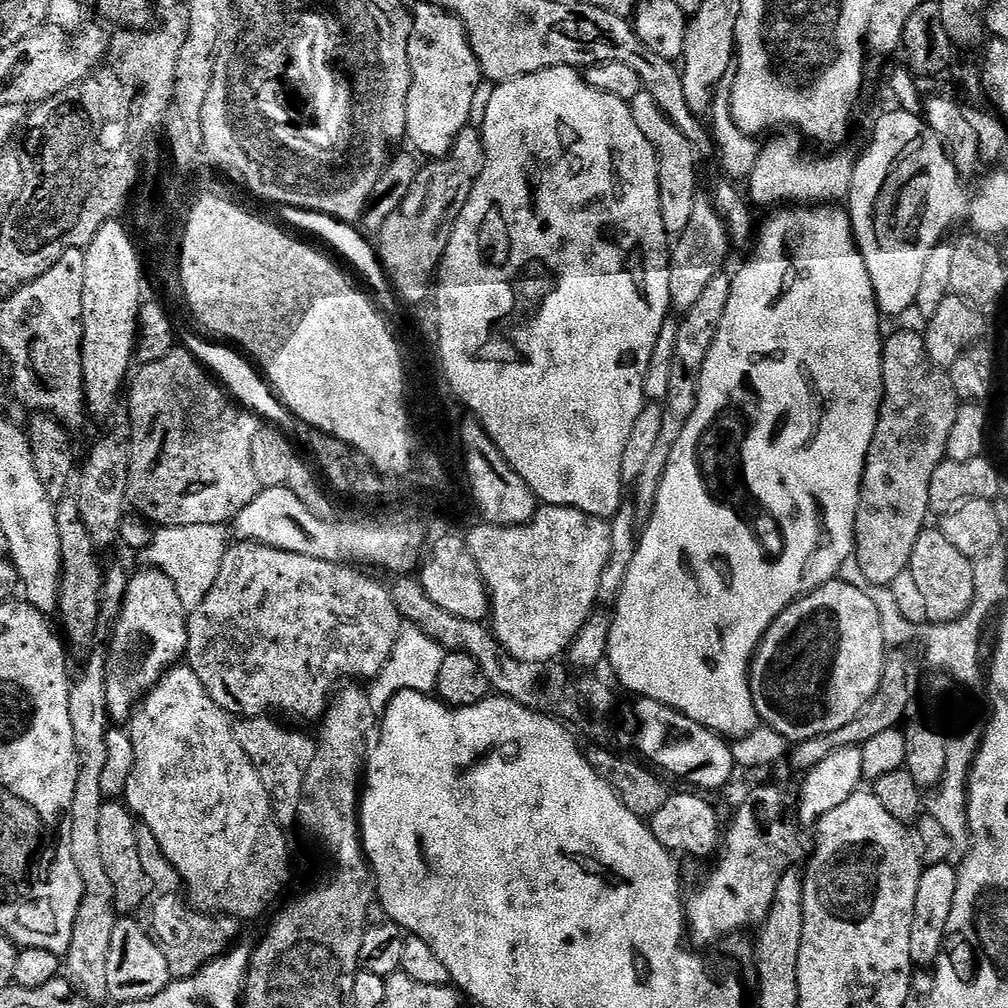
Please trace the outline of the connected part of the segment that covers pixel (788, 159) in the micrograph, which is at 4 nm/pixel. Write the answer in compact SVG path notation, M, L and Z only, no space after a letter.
M776 134L771 137L772 141L761 147L758 154L758 162L754 162L754 170L746 178L746 196L757 209L775 209L777 206L819 206L829 202L847 201L850 194L850 186L854 182L854 170L856 169L857 157L851 156L844 150L832 150L829 156L820 156L817 160L804 160L802 153L796 149L796 144L792 140L787 140L787 135Z

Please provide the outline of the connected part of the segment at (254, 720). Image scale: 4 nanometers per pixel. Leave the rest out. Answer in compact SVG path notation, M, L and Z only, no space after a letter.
M265 714L240 718L235 721L234 727L242 750L246 750L250 762L258 770L258 778L262 778L262 786L266 786L268 796L272 799L272 816L281 828L288 830L291 824L295 825L298 821L302 782L306 782L306 770L310 770L310 762L314 762L317 741L270 717Z

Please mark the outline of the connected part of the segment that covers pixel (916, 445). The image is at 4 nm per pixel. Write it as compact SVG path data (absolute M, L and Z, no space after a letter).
M896 332L884 340L882 350L882 378L884 398L880 401L880 417L870 442L868 457L864 463L864 477L860 483L860 501L856 511L856 546L854 555L868 584L889 587L898 574L909 571L914 542L929 523L930 478L934 470L946 459L946 442L950 442L950 430L962 401L955 393L949 373L939 368L926 350L923 335L917 332Z

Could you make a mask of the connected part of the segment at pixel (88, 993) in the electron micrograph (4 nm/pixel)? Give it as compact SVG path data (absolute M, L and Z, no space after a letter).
M103 651L90 652L82 672L71 683L70 692L70 722L74 726L76 748L80 751L78 786L74 786L72 803L70 854L74 854L74 866L78 866L78 874L82 874L84 893L78 906L78 916L74 918L73 937L66 953L66 976L89 1005L108 1000L106 958L118 919L114 886L110 886L110 874L106 874L98 842L98 817L106 799L102 790L102 769L106 767L106 738L110 727L106 706L105 658Z

